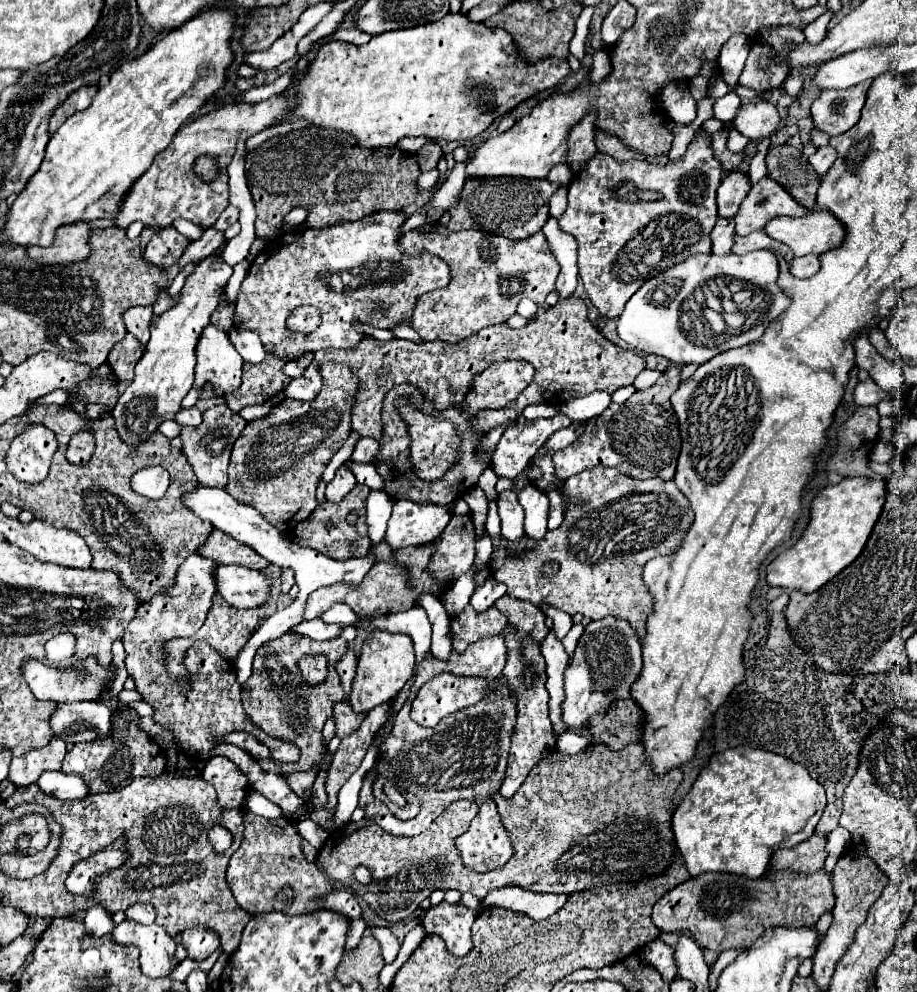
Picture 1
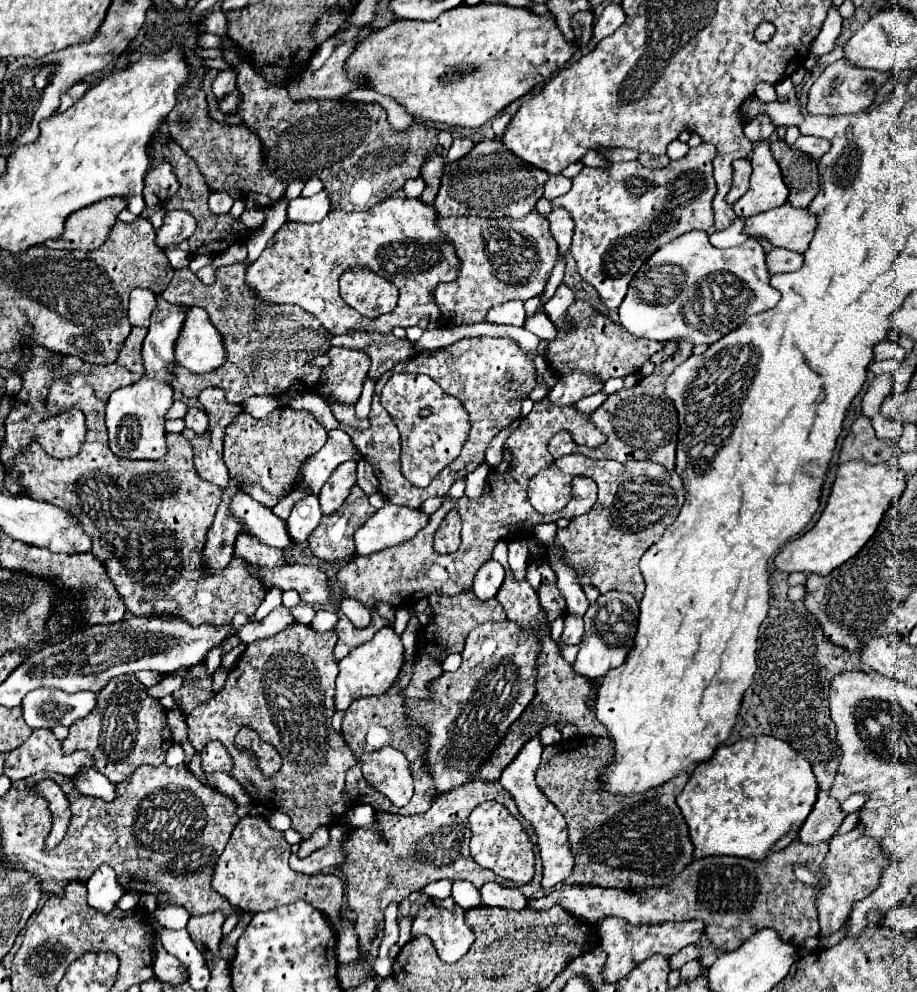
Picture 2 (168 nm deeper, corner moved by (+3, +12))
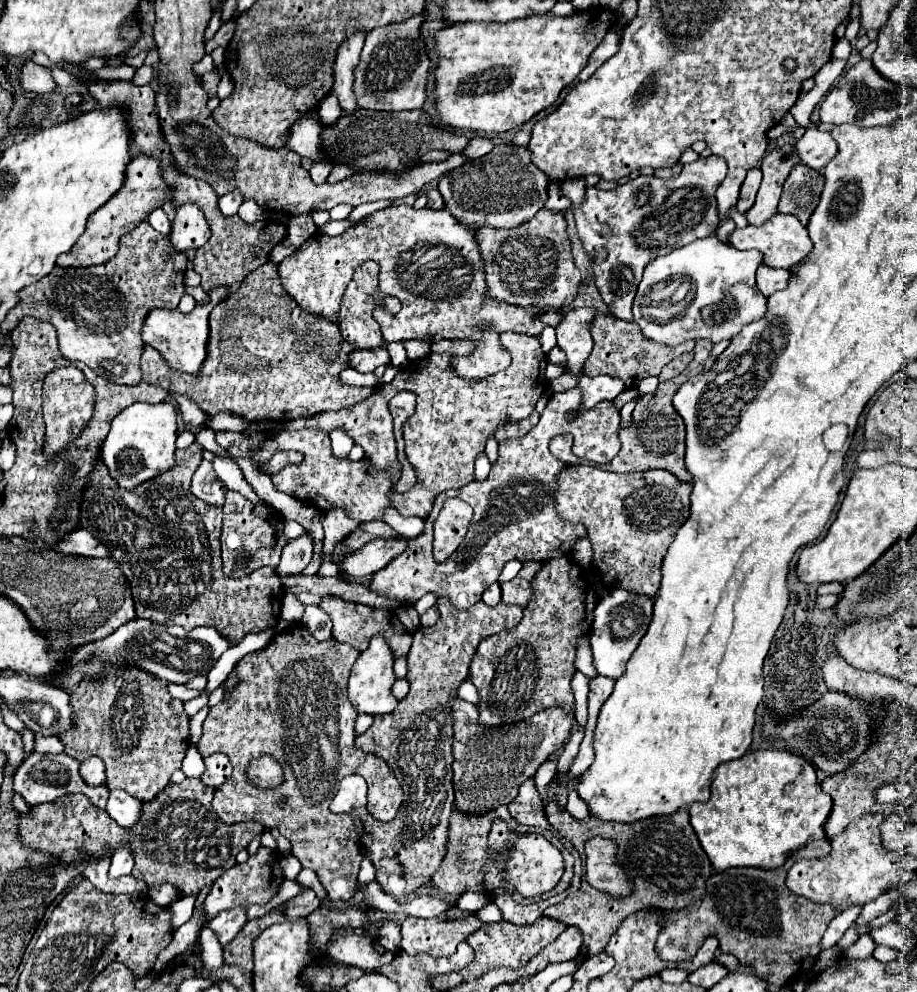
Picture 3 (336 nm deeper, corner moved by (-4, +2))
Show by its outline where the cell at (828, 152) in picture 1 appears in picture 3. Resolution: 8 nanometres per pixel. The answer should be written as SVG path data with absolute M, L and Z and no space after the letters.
M810 127L796 141L796 149L798 149L798 155L800 155L804 165L820 171L820 169L824 169L824 165L828 161L832 161L832 157L838 151L838 145L836 145L836 141L832 139L830 133L824 133L816 127Z

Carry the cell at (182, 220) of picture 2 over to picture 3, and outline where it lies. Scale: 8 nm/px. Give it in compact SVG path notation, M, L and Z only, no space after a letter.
M194 203L180 205L172 221L170 243L176 249L186 251L192 247L202 247L208 239L210 239L210 227L206 223L204 213Z

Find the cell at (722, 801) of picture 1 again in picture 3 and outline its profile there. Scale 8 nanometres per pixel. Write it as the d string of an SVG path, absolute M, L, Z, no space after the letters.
M760 749L754 753L746 753L736 761L722 763L714 771L710 791L710 801L690 805L690 823L700 839L702 849L712 861L712 867L718 873L732 867L776 869L796 849L808 845L810 841L826 837L824 823L832 811L832 797L820 789L816 769L794 753L780 749Z

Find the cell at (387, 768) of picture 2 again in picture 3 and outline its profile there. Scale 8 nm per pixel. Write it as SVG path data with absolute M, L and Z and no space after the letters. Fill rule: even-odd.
M292 623L284 631L280 631L268 647L256 653L248 653L238 661L234 671L224 683L224 699L214 705L204 721L204 733L198 741L200 755L224 753L228 755L234 771L232 777L214 791L212 807L224 823L240 823L240 821L260 821L266 827L278 827L280 835L284 835L292 845L292 855L302 863L302 867L310 867L316 871L320 883L324 885L328 899L332 903L350 901L356 893L356 877L360 871L360 845L356 839L354 821L348 815L334 815L328 807L338 791L338 785L344 777L352 773L360 773L368 783L368 807L370 815L376 821L390 821L396 817L402 805L402 787L396 781L392 769L374 755L366 755L354 745L356 731L354 723L358 711L350 705L346 687L348 675L358 659L358 649L352 645L328 639L316 641L312 633L302 623ZM272 755L282 771L284 781L274 789L256 789L256 785L248 779L246 767L250 761ZM286 797L286 807L274 807L276 801Z

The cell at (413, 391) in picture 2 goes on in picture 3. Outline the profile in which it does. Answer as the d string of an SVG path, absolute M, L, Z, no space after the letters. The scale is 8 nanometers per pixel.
M400 391L398 395L392 397L390 401L390 413L394 417L394 437L396 437L396 445L398 445L398 461L402 465L402 475L398 479L398 483L392 483L392 479L388 475L378 475L378 469L370 463L368 457L362 457L360 461L350 461L348 457L338 459L332 455L332 447L330 447L330 437L326 431L322 429L300 429L300 431L282 431L276 433L274 437L266 439L258 449L254 449L252 457L256 459L258 467L266 467L268 461L272 459L272 455L276 451L300 451L306 455L302 465L288 465L284 467L280 473L270 475L274 487L302 503L308 503L312 507L316 507L318 511L330 511L330 509L344 509L348 513L348 517L354 517L354 521L358 523L368 523L368 521L376 521L384 517L384 511L392 505L390 503L390 491L408 491L414 481L416 481L416 473L414 469L410 469L410 463L406 461L406 453L404 453L404 441L402 441L402 421L406 421L406 417L410 417L410 413L414 413L414 393L406 393Z

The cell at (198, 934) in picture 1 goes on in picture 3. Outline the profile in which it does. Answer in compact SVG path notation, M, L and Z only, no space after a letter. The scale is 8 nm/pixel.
M232 907L232 909L226 909L222 911L218 917L214 917L208 927L218 935L220 943L222 945L228 945L236 933L246 925L248 917L246 917L246 909L242 907Z

